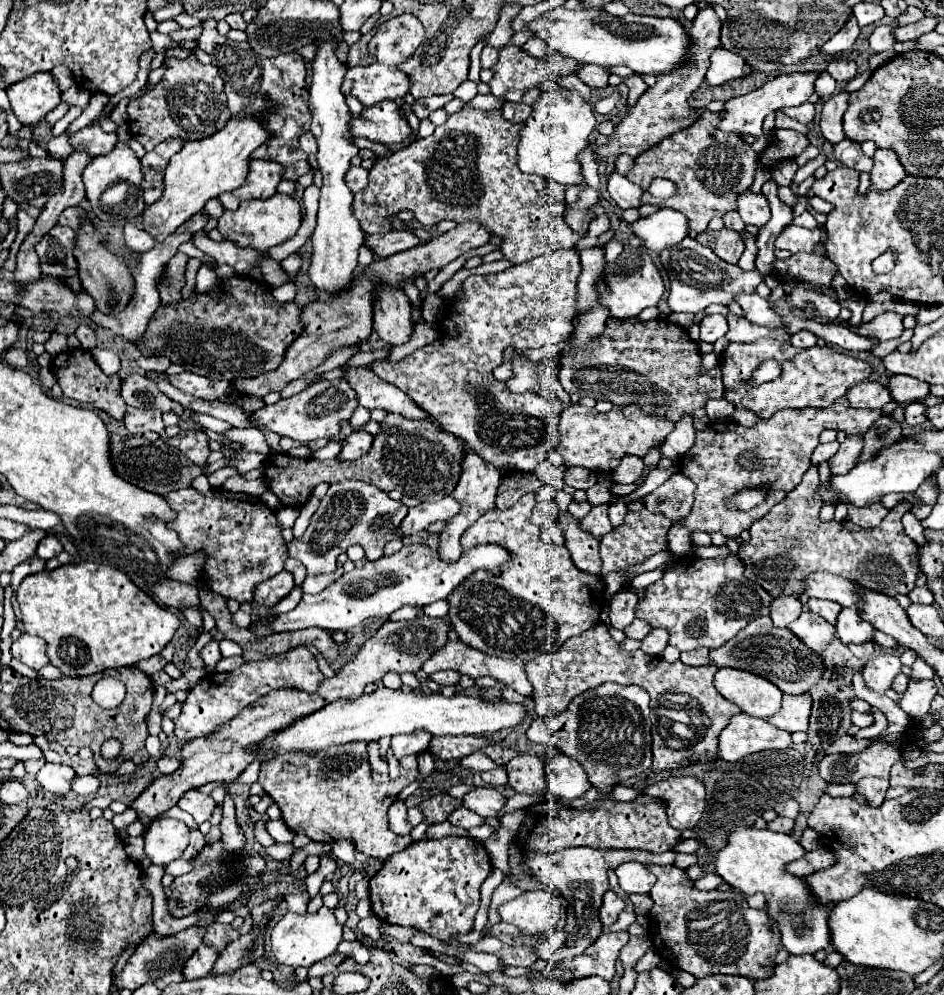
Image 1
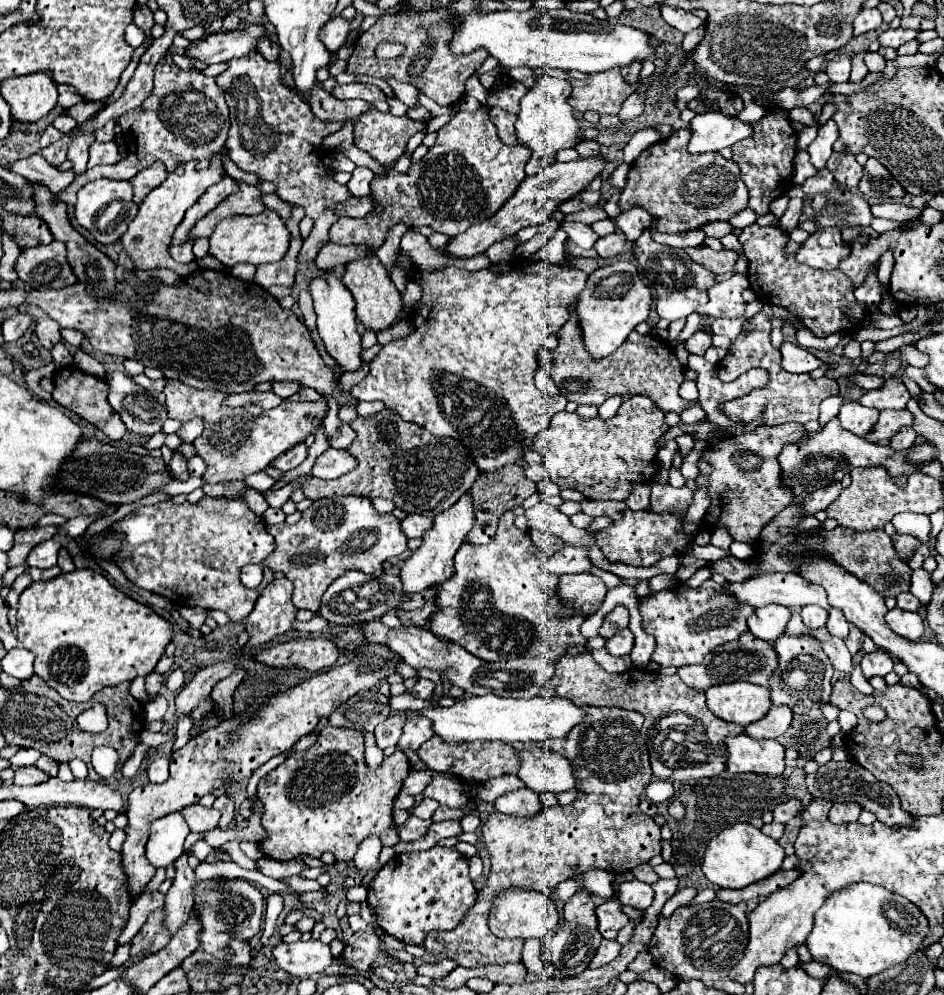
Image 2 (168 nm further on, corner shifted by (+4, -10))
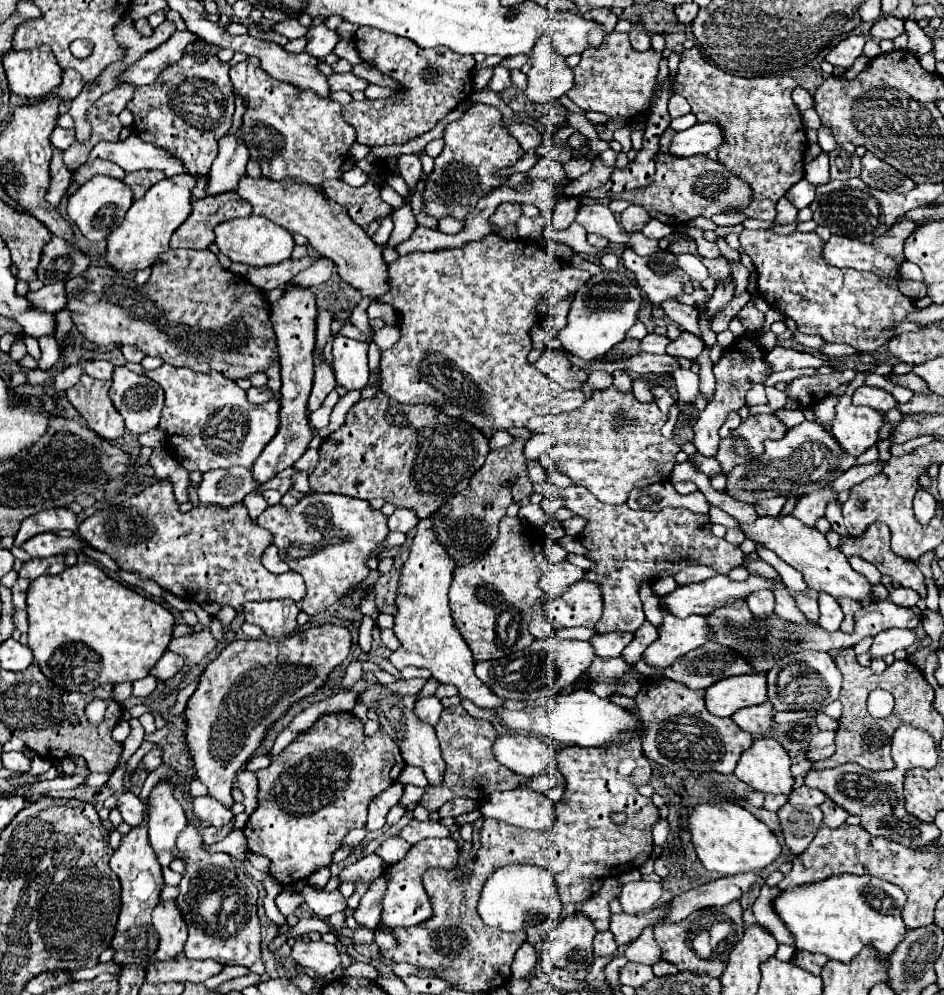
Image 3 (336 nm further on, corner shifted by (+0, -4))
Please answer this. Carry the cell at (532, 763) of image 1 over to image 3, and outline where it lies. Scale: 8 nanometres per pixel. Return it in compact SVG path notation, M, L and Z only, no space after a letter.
M528 789L492 793L482 803L482 815L526 829L548 829L556 821L552 801Z

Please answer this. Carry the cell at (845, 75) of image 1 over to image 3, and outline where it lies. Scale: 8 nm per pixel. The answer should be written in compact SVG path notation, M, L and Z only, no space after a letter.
M850 35L850 37L842 39L836 47L832 47L832 51L826 55L826 61L832 63L834 67L850 69L854 65L854 61L862 55L862 49L864 49L864 37Z

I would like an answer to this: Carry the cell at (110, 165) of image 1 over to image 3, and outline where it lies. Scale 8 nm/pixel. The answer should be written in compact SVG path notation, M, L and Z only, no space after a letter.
M98 175L92 177L88 183L84 183L74 195L68 199L68 217L78 225L78 229L84 233L90 241L102 241L110 235L112 229L116 229L122 223L122 217L132 205L132 193L130 187L114 177Z

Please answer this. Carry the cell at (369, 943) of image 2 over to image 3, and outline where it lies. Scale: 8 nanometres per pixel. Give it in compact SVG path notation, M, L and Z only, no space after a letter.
M382 873L372 885L370 889L366 891L366 895L362 897L358 909L354 911L354 919L360 927L366 927L366 929L376 929L378 923L380 923L380 901L382 901L382 895L386 891L386 873Z

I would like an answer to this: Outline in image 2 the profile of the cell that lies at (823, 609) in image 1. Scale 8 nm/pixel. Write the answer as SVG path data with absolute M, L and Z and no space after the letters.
M806 605L806 607L802 607L800 615L802 615L802 621L808 627L824 627L828 611L822 609L822 607L818 607L818 605Z

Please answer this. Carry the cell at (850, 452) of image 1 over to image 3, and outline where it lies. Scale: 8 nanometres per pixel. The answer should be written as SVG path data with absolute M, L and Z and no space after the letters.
M822 487L820 491L802 495L790 515L800 519L804 525L812 527L816 523L816 519L820 519L824 515L824 509L830 501L838 501L838 493L832 487Z

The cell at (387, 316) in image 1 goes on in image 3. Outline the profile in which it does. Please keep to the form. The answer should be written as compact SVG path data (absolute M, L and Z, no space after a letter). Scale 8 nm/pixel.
M244 177L238 183L238 195L246 199L256 215L262 215L290 233L300 233L308 239L308 243L322 255L328 257L336 263L338 275L342 281L350 283L354 289L360 291L362 297L370 299L380 299L382 295L388 293L390 283L388 283L388 265L382 257L382 245L376 245L366 231L356 225L346 209L334 201L330 201L322 191L298 183L294 179L282 179L282 181L272 181L266 177L252 179Z

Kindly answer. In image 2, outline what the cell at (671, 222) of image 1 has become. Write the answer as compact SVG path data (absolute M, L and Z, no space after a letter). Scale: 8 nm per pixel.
M616 231L612 235L600 237L594 243L594 249L598 253L598 257L616 257L620 253L628 253L634 249L634 243L626 243L626 239L622 239L622 233Z

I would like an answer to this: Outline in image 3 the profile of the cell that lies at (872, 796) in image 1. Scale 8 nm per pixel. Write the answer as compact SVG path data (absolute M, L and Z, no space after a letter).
M826 799L822 805L820 805L822 813L824 813L824 825L828 827L840 827L844 825L844 821L848 819L846 815L846 809L842 809L840 805L834 805L830 799Z

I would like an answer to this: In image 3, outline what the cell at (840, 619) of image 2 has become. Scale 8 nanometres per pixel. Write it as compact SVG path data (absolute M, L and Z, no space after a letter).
M814 593L814 597L820 603L820 619L818 619L820 627L826 631L838 631L840 623L844 621L844 613L842 613L840 603L828 593Z

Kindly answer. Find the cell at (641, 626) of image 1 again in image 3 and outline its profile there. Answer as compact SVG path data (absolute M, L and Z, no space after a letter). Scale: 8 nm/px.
M614 631L614 633L604 633L604 635L594 635L590 643L594 645L594 653L598 657L610 659L610 657L620 657L624 647L634 639L634 633L628 631Z

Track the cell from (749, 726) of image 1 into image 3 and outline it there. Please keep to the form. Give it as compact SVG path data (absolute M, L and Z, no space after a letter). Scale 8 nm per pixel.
M768 737L754 739L734 769L734 775L762 793L790 793L794 777L784 747Z

